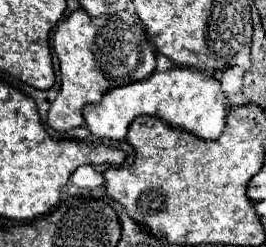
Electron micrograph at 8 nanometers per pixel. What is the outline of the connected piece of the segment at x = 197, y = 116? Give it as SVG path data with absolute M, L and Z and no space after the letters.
M171 68L167 72L153 72L149 78L107 90L97 104L87 104L83 108L83 118L87 128L99 138L125 140L129 124L137 116L159 116L167 120L175 128L183 128L193 132L199 138L215 140L225 126L225 94L221 90L221 82L215 76L209 76L203 70L195 68Z

